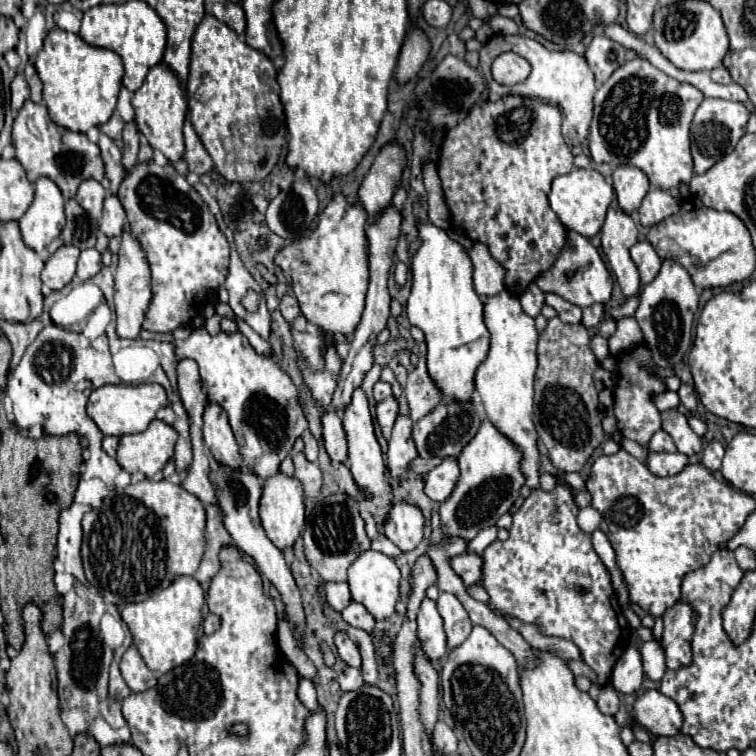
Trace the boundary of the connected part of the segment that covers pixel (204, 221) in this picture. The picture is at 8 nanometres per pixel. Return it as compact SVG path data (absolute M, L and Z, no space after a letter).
M147 161L133 167L117 197L127 211L129 231L145 251L151 271L153 297L145 311L143 329L173 333L177 327L189 325L223 285L229 267L229 243L205 201L169 163L161 167Z

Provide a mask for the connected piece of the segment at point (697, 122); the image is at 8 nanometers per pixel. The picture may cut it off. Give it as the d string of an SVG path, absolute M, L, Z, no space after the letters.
M705 99L691 123L691 153L695 161L695 173L705 173L719 159L731 153L737 141L745 135L745 127L749 121L749 109L741 101L725 101L725 99Z

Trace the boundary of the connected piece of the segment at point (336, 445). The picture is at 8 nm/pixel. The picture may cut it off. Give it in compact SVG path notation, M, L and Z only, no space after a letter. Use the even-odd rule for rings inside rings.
M323 411L321 425L323 425L323 441L325 441L327 455L333 461L345 463L345 459L347 459L347 441L345 441L345 431L341 429L339 413Z

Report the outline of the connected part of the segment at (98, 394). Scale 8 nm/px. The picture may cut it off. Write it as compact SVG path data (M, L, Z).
M143 383L143 385L103 385L95 389L87 403L89 417L97 423L103 435L129 435L129 433L141 433L149 427L149 423L155 419L155 413L159 407L167 405L165 389L157 383Z

